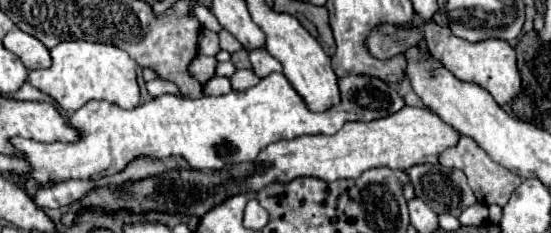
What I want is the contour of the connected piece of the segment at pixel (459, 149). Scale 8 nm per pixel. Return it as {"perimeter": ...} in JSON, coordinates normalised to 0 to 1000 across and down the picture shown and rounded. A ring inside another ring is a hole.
{"perimeter":[[[844,579],[837,588],[837,605],[833,605],[829,631],[808,639],[808,657],[800,657],[797,700],[808,708],[808,717],[819,717],[819,725],[826,717],[826,725],[844,734],[848,785],[851,785],[851,803],[858,811],[866,863],[880,863],[880,880],[891,880],[891,871],[909,880],[909,888],[920,880],[927,828],[931,828],[931,820],[946,794],[946,777],[949,777],[942,751],[927,742],[924,725],[917,725],[917,717],[906,708],[902,691],[895,691],[895,682],[880,657],[880,639],[873,639],[855,588],[844,588]]]}

